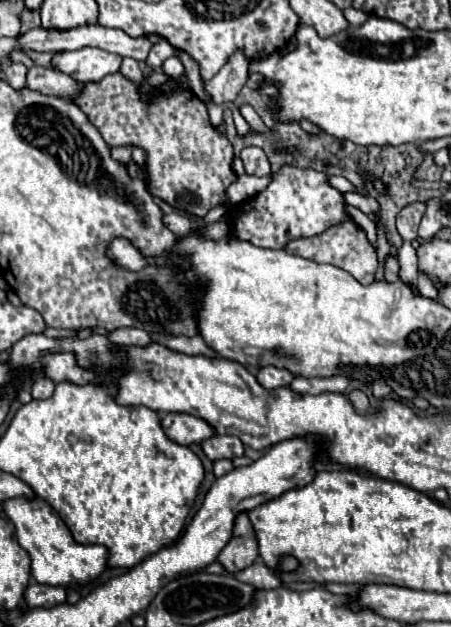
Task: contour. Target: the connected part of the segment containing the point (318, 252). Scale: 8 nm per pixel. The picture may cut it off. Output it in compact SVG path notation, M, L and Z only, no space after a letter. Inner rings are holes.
M349 219L345 223L333 225L329 229L325 229L321 235L313 235L309 239L295 239L289 241L285 245L285 251L291 255L301 255L303 259L313 259L315 263L329 263L335 265L343 271L347 271L349 275L353 275L361 285L369 285L375 281L375 271L377 271L377 251L375 247L369 243L365 229Z

